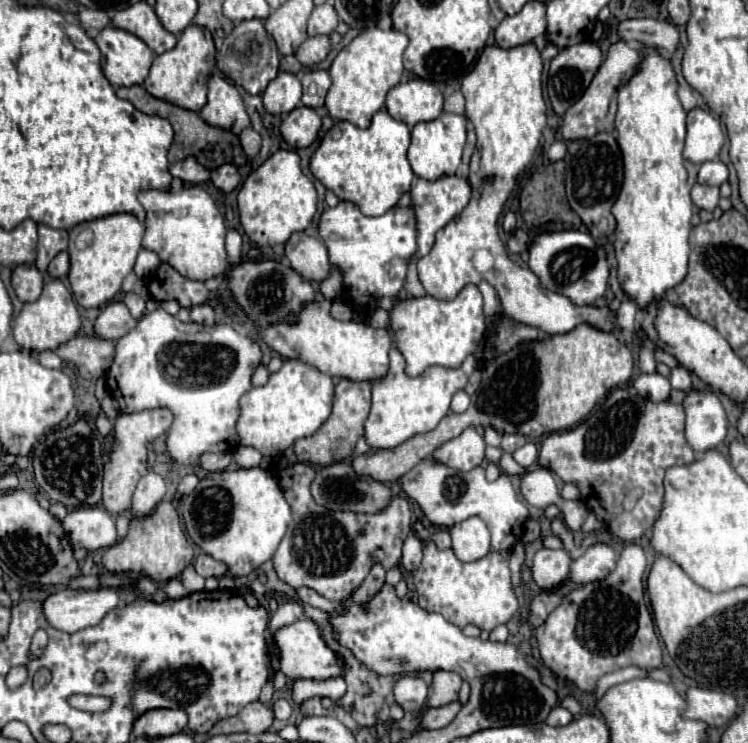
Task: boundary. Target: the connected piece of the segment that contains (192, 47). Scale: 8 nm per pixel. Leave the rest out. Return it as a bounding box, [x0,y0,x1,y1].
[144,24,216,112]

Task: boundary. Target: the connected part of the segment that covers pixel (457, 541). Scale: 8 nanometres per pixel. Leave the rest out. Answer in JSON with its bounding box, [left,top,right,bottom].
[450,516,490,562]

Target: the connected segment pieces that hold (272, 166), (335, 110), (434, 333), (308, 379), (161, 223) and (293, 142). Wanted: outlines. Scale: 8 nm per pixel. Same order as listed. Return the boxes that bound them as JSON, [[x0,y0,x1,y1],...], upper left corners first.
[[238,150,318,246],[326,28,408,128],[390,284,486,378],[238,360,334,456],[138,180,226,282],[280,106,322,150]]

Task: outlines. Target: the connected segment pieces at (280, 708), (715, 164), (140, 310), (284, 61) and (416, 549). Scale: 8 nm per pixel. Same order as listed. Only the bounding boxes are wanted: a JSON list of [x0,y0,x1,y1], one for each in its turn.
[[272,698,292,720],[698,160,728,186],[124,292,146,318],[280,54,302,74],[402,534,422,570]]

